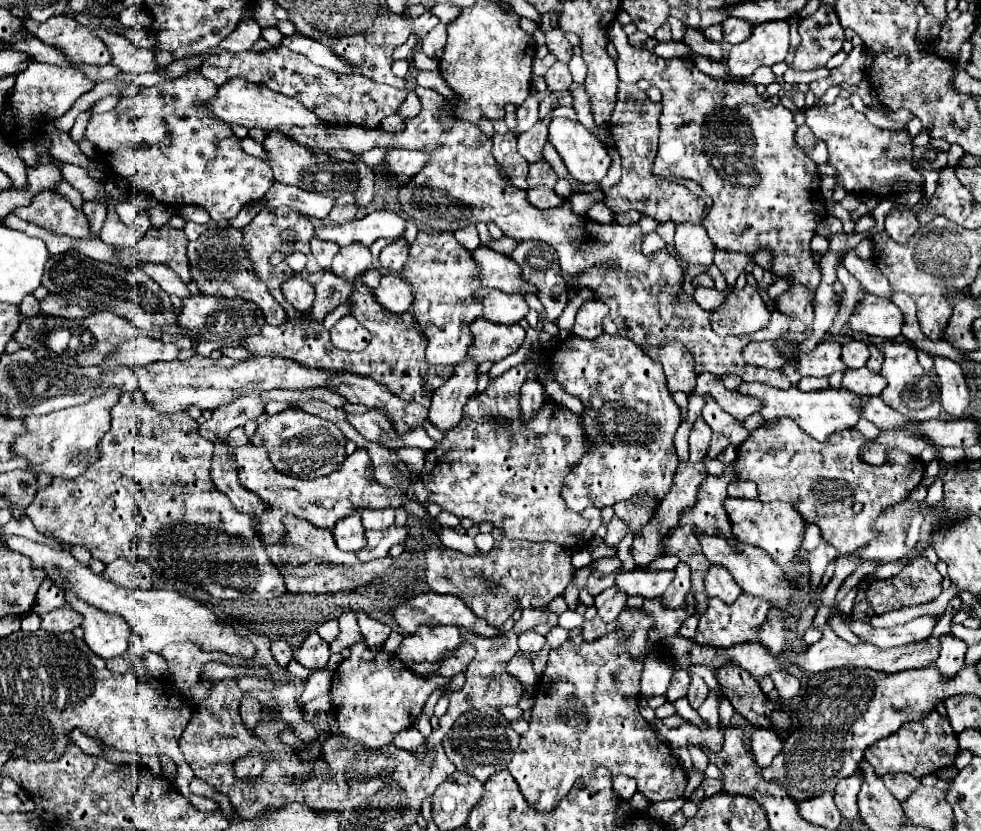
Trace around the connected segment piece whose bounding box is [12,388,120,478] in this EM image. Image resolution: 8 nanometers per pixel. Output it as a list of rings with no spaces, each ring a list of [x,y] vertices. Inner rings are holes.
[[[110,388],[106,394],[86,404],[58,410],[46,416],[28,416],[24,418],[26,434],[16,436],[12,448],[18,456],[24,456],[30,462],[26,470],[36,476],[50,474],[52,478],[76,478],[100,458],[98,444],[110,428],[110,408],[116,404],[118,398],[120,390]]]

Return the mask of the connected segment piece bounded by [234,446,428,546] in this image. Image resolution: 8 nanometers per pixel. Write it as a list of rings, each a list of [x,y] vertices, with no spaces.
[[[242,446],[242,448],[234,450],[234,456],[236,456],[242,488],[250,490],[252,494],[256,494],[260,500],[266,500],[266,504],[268,504],[268,508],[254,520],[254,530],[260,536],[262,546],[278,544],[284,538],[284,534],[286,534],[286,528],[282,524],[284,512],[304,518],[312,526],[324,528],[324,530],[332,530],[340,518],[352,514],[358,506],[364,506],[370,510],[380,510],[386,506],[392,506],[392,508],[406,506],[406,510],[422,522],[428,516],[426,510],[418,502],[408,502],[402,492],[398,492],[394,488],[382,488],[378,482],[374,482],[374,478],[370,478],[372,462],[368,456],[348,456],[340,469],[328,476],[316,478],[316,480],[298,480],[298,478],[290,478],[290,476],[274,470],[264,448]]]

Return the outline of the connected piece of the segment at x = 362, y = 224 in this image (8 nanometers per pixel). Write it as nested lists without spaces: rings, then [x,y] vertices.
[[[376,210],[360,220],[318,228],[314,236],[320,240],[336,242],[338,246],[348,246],[358,242],[370,248],[378,238],[402,238],[404,230],[406,230],[406,220],[402,216],[390,210]]]

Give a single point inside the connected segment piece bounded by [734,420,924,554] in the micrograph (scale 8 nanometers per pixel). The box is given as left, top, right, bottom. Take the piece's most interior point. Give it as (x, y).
(826, 482)

